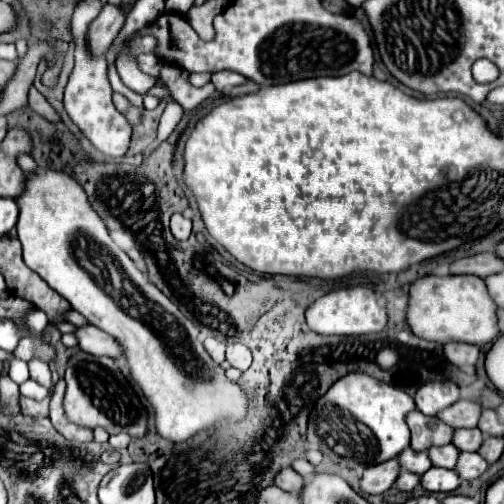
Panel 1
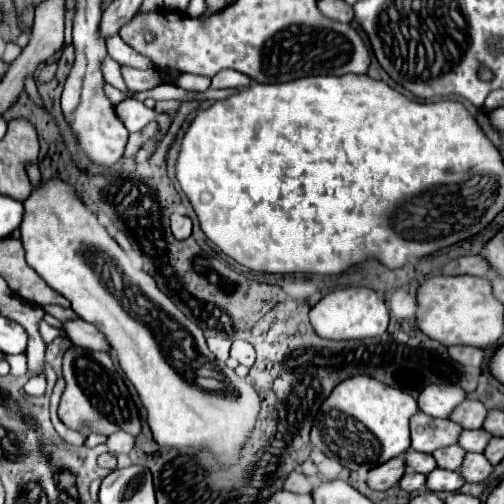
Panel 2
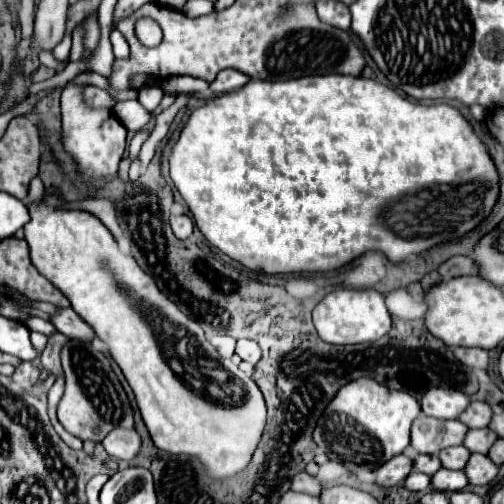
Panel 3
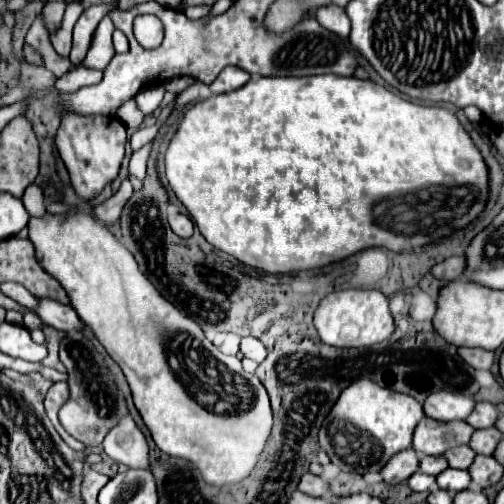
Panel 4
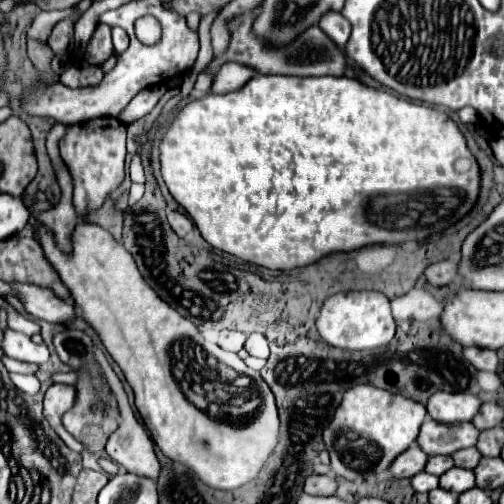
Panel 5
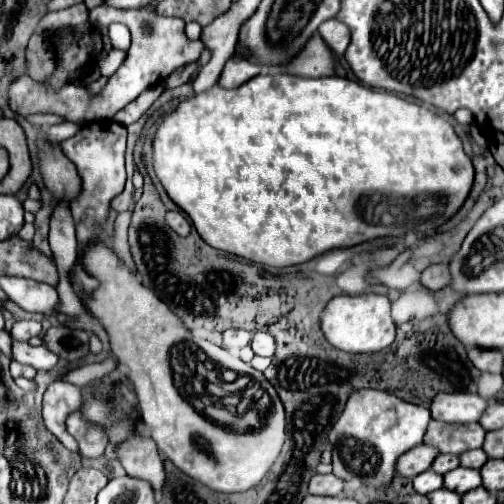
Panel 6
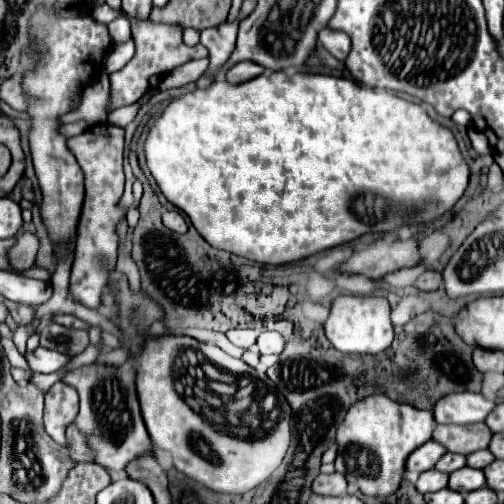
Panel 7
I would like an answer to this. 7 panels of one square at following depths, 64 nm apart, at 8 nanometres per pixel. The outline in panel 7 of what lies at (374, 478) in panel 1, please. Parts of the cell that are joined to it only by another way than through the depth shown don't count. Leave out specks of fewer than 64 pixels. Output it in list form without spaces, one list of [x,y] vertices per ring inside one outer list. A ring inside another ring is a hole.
[[[428,440],[426,444],[422,444],[420,448],[416,448],[416,452],[412,452],[412,456],[408,458],[408,472],[426,472],[430,468],[436,466],[436,462],[446,454],[446,446],[436,442],[436,440]]]

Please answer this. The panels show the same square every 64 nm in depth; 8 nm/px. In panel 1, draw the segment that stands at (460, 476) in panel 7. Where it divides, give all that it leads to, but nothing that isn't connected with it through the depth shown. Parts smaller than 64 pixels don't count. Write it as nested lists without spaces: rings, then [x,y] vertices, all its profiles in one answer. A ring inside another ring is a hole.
[[[432,466],[422,476],[422,486],[428,492],[454,492],[460,486],[460,476],[456,476],[454,470],[444,470]]]

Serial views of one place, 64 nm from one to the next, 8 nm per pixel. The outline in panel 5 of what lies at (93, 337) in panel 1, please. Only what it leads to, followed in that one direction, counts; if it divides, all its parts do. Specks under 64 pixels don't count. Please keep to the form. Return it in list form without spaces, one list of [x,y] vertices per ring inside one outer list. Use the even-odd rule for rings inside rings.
[[[8,282],[8,284],[16,292],[26,312],[32,314],[34,318],[46,322],[58,322],[58,324],[64,324],[70,318],[74,318],[74,306],[60,300],[50,288],[26,284],[26,282]]]

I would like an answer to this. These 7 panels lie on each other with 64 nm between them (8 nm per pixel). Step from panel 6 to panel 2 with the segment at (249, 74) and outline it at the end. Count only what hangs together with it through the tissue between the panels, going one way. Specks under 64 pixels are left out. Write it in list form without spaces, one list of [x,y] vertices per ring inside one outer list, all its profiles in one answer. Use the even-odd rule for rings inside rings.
[[[221,70],[211,79],[211,88],[213,89],[232,89],[244,88],[250,84],[250,78],[236,72],[236,70]]]

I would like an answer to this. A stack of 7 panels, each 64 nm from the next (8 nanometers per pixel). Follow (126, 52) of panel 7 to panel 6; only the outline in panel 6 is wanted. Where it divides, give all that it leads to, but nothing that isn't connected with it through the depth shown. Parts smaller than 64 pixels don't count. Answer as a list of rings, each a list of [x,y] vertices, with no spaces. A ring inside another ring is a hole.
[[[112,48],[108,54],[104,54],[104,58],[100,60],[100,72],[102,72],[104,76],[112,76],[112,72],[116,72],[116,70],[120,68],[120,64],[124,62],[126,52],[128,52],[128,50]]]

